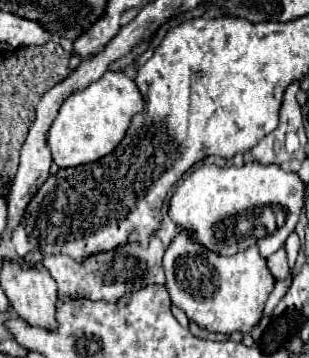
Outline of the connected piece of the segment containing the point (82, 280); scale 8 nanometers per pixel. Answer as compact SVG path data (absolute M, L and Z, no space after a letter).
M152 235L146 247L140 245L138 241L130 241L116 249L90 255L84 261L74 261L72 257L66 257L66 255L46 255L44 251L40 253L42 253L42 265L50 271L50 275L58 283L58 297L116 303L128 293L132 293L134 289L138 291L152 283L154 285L166 283L164 267L162 267L164 245L158 239L158 235Z

